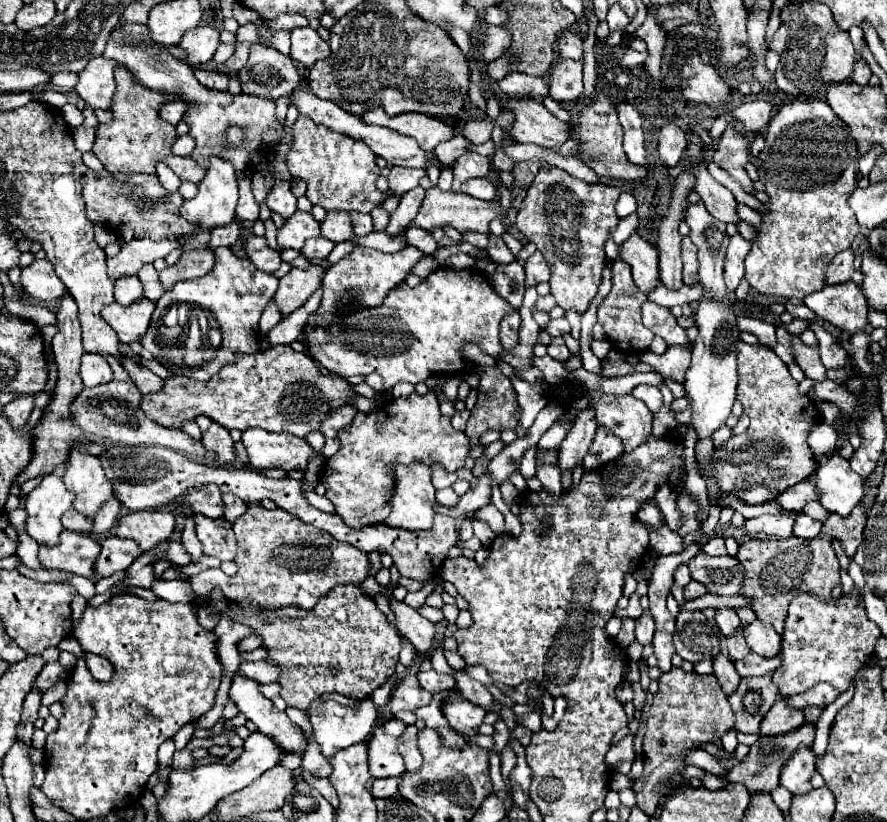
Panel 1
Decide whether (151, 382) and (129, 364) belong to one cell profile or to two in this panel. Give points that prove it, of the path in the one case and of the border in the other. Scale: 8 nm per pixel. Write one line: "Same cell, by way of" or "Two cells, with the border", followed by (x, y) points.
Same cell, by way of (139, 377)

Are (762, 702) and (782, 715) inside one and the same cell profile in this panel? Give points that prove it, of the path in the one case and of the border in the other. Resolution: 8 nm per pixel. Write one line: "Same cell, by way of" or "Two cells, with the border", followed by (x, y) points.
Two cells, with the border (759, 735), (762, 720), (766, 717), (768, 710), (770, 710), (770, 708), (772, 708), (772, 706), (776, 703), (776, 700), (779, 697), (781, 697)

